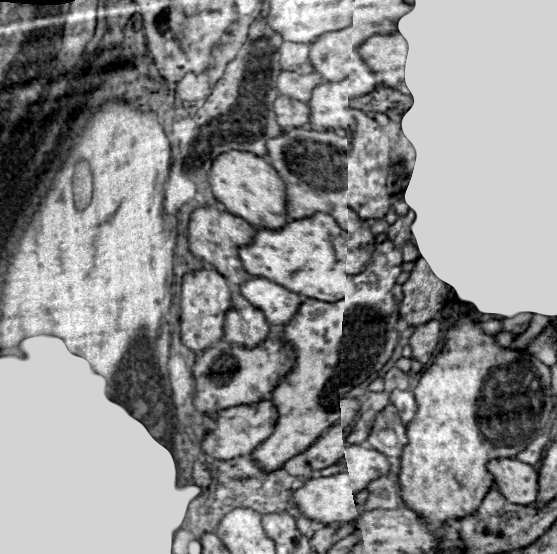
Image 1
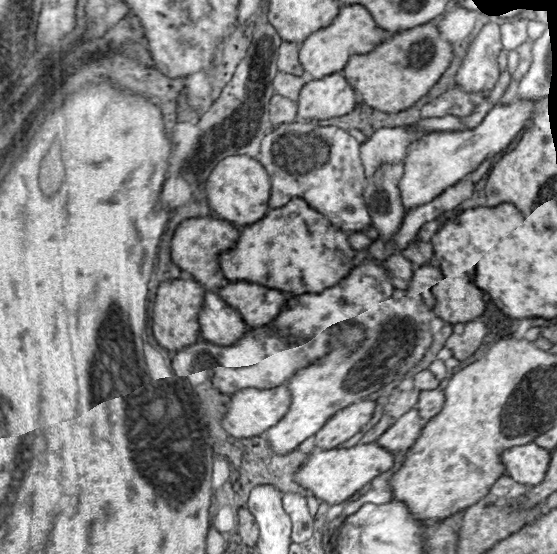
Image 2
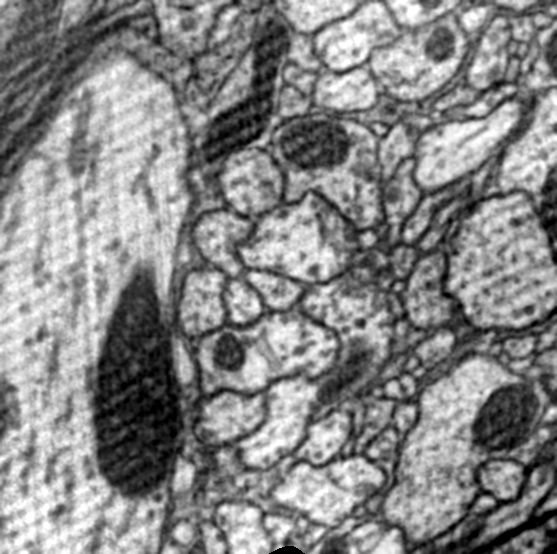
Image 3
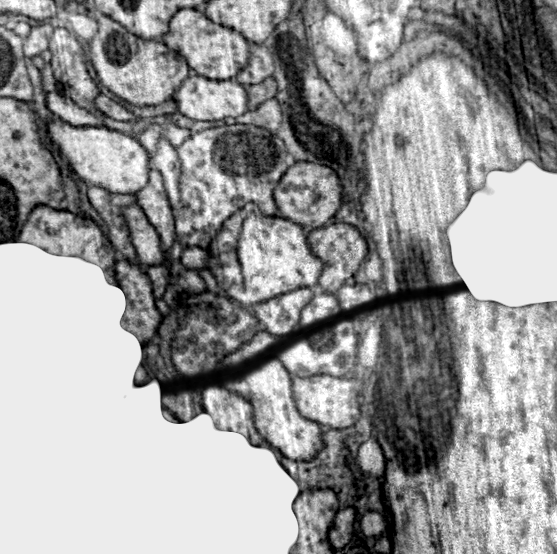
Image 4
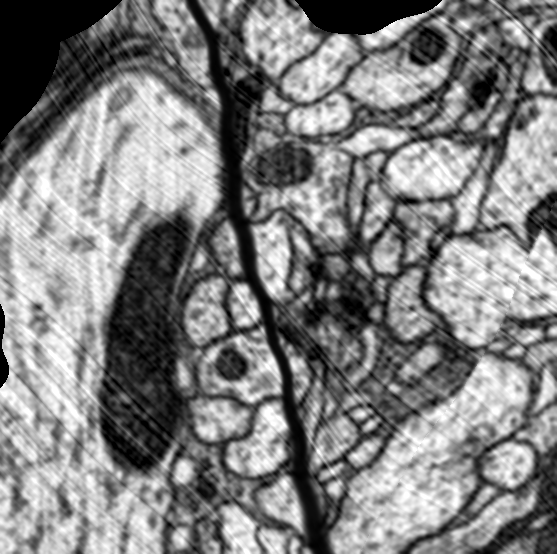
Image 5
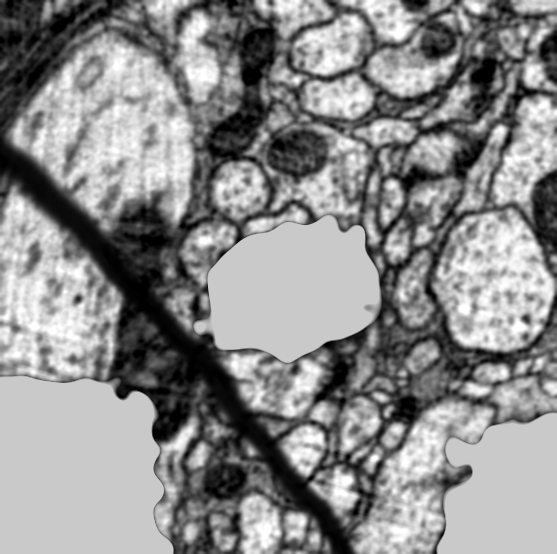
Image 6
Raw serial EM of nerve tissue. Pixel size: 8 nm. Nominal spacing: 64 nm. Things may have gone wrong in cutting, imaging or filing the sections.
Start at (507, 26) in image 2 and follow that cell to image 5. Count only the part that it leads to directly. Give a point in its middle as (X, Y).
(513, 30)

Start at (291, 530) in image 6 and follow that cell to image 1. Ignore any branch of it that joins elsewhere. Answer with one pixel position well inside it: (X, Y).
(293, 550)

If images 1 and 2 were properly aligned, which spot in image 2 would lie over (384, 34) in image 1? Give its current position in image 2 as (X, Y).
(361, 57)

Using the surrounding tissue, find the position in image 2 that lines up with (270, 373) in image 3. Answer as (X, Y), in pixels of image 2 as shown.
(291, 368)

